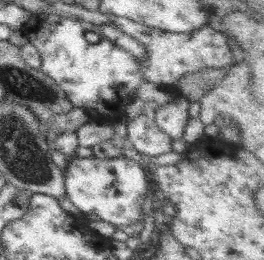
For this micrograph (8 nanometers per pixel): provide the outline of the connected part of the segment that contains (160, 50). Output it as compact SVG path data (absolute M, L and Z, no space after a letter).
M111 16L110 19L114 22L113 26L137 39L137 42L144 46L147 57L140 63L144 80L146 79L158 87L172 89L175 97L180 96L176 83L181 77L207 67L227 70L235 61L228 45L229 37L209 26L201 27L192 33L170 33L145 26L143 23L133 22L131 19L114 16Z

